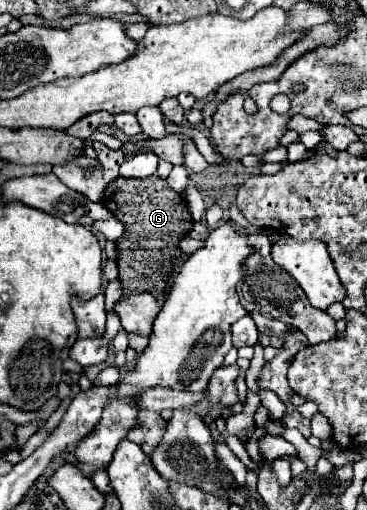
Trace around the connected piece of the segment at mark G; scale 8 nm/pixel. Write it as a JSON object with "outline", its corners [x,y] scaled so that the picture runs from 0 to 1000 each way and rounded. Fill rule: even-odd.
{"outline":[[[406,343],[390,351],[319,347],[292,363],[275,398],[341,441],[341,457],[319,469],[319,520],[324,551],[341,571],[335,582],[406,571],[422,586],[444,590],[477,531],[510,512],[510,500],[482,484],[482,473],[526,441],[504,390],[471,375],[450,351]]]}

